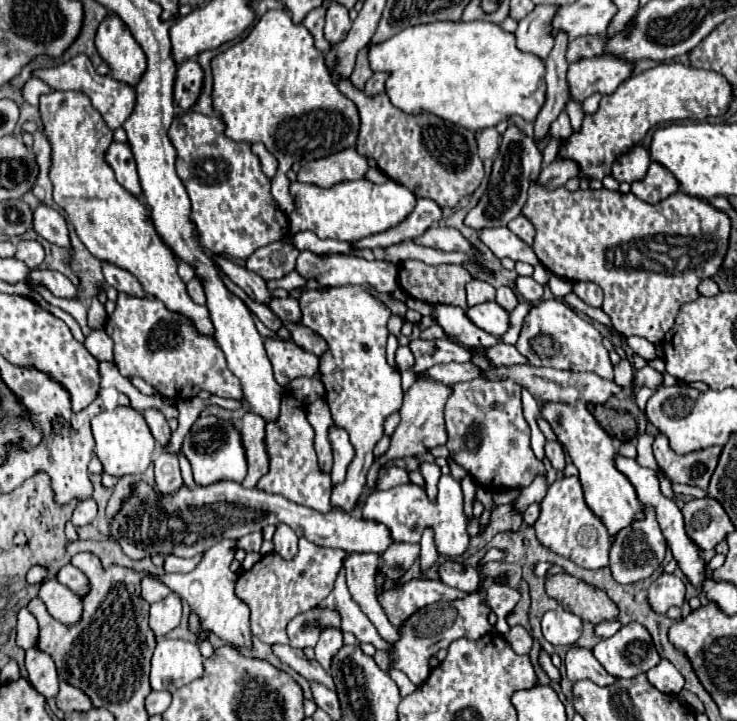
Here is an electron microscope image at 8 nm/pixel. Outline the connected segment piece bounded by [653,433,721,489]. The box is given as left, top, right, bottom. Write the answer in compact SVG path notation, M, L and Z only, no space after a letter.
M659 433L653 443L653 455L671 483L685 483L707 489L721 455L721 447L709 447L679 455L669 447L665 433Z

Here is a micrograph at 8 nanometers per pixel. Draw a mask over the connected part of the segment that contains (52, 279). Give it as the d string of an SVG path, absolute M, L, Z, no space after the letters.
M31 271L31 283L43 283L55 297L63 299L79 299L77 297L77 287L59 271Z

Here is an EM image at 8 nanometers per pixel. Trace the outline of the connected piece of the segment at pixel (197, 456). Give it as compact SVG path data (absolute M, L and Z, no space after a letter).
M213 415L199 417L183 441L183 453L193 467L193 477L197 485L211 485L215 481L241 483L247 475L247 457L241 441L241 431L231 421L217 419Z

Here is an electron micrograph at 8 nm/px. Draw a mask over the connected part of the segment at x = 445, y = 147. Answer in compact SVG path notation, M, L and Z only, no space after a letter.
M337 73L335 81L339 91L357 105L361 115L357 153L375 159L389 179L409 187L417 197L433 199L439 207L455 207L481 185L485 173L483 161L477 155L473 131L431 113L403 113L389 101L387 93L369 97L363 89L357 89L349 79L343 79Z

